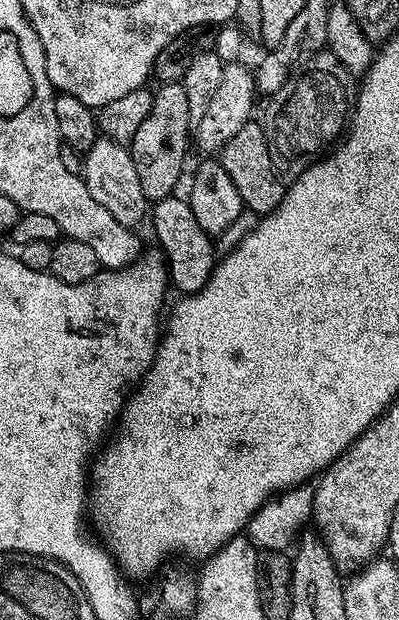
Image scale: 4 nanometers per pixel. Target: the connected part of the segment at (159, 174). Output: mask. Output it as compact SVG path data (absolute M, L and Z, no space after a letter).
M163 82L154 90L152 112L128 143L136 177L147 200L168 198L175 193L182 169L186 166L186 149L192 146L192 123L188 116L188 96L181 82Z

